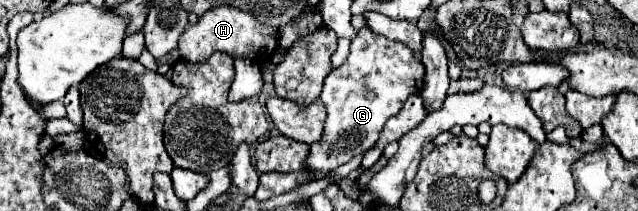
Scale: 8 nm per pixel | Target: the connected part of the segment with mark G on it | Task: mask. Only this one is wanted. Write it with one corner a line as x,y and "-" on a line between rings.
362,27
350,43
348,59
324,79
320,99
328,117
322,139
310,145
308,167
330,173
352,157
372,149
384,123
402,109
408,95
418,93
420,89
424,89
424,65
422,61
416,61
412,49

